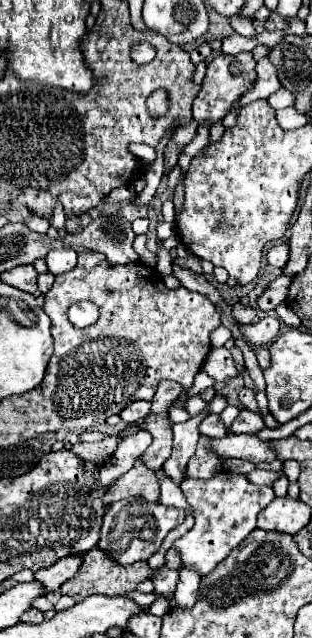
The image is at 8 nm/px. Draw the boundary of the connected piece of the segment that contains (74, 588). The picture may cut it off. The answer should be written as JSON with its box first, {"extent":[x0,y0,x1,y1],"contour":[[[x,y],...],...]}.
{"extent":[61,547,153,601],"contour":[[[93,547],[89,553],[85,553],[83,565],[77,571],[77,575],[61,585],[61,593],[73,597],[75,601],[83,601],[85,597],[95,595],[95,593],[103,593],[103,595],[125,595],[125,593],[131,593],[137,587],[137,583],[149,579],[151,573],[153,571],[149,571],[149,567],[147,567],[145,561],[133,563],[129,567],[121,567],[117,563],[111,563],[111,559],[99,547]]]}

